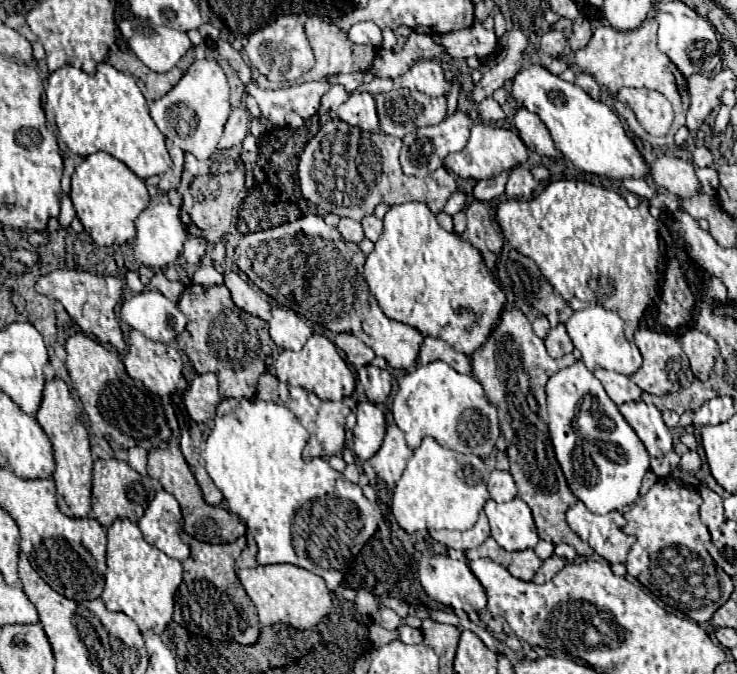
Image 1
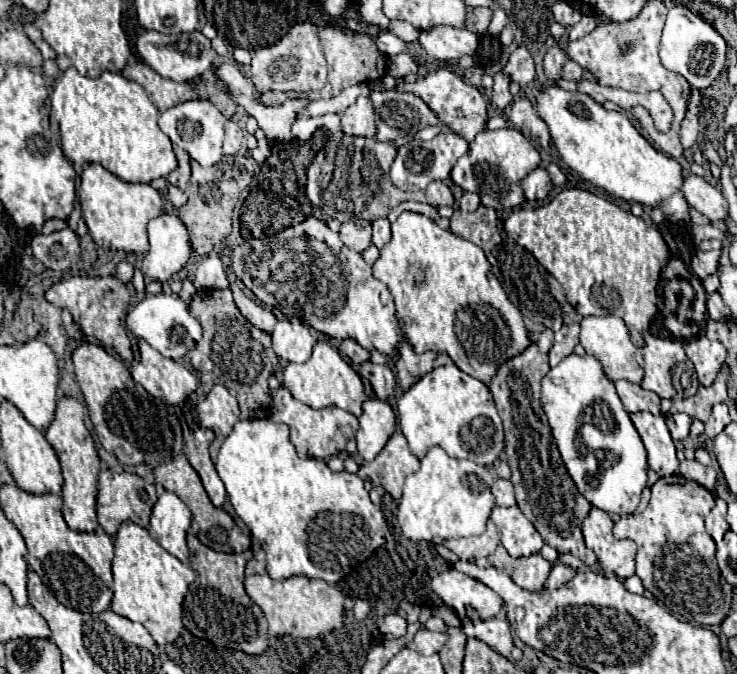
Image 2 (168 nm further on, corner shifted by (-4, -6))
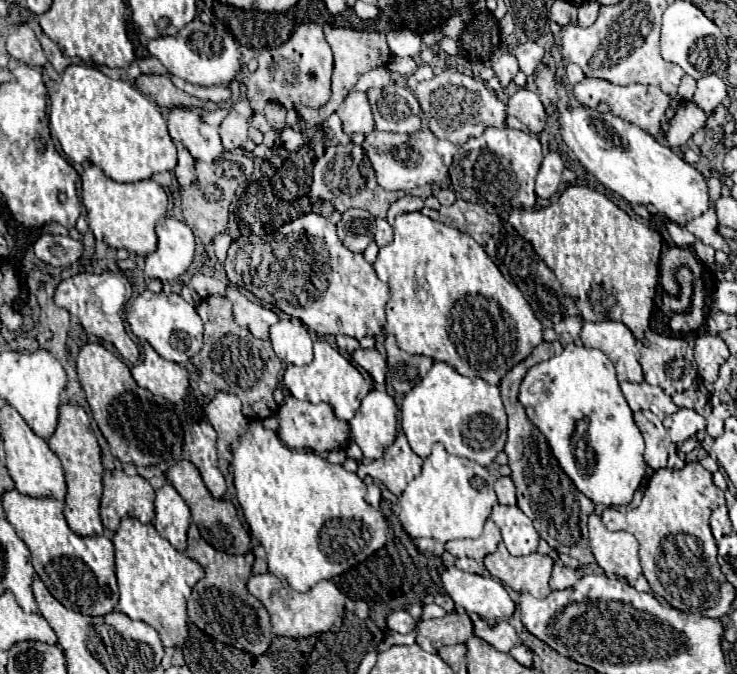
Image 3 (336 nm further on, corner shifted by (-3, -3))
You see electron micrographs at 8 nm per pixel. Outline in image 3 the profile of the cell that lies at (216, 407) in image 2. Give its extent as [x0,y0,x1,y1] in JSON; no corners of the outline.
[206,392,248,474]

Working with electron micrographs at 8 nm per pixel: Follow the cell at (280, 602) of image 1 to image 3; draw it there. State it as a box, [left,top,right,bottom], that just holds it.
[248,574,344,638]

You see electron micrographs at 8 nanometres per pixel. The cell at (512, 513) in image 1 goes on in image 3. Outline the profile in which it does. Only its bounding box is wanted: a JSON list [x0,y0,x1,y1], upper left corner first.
[490,504,538,556]

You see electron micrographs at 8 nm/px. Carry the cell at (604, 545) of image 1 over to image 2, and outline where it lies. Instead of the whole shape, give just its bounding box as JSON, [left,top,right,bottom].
[583,507,637,579]

